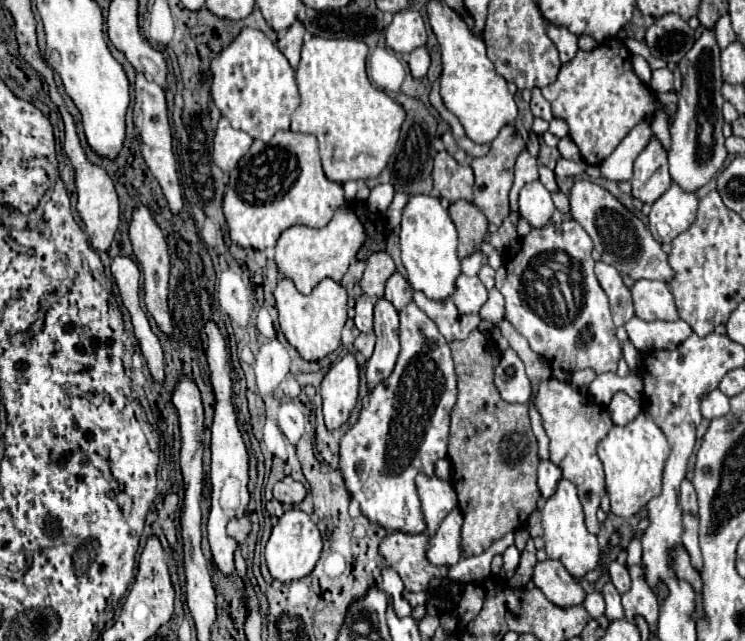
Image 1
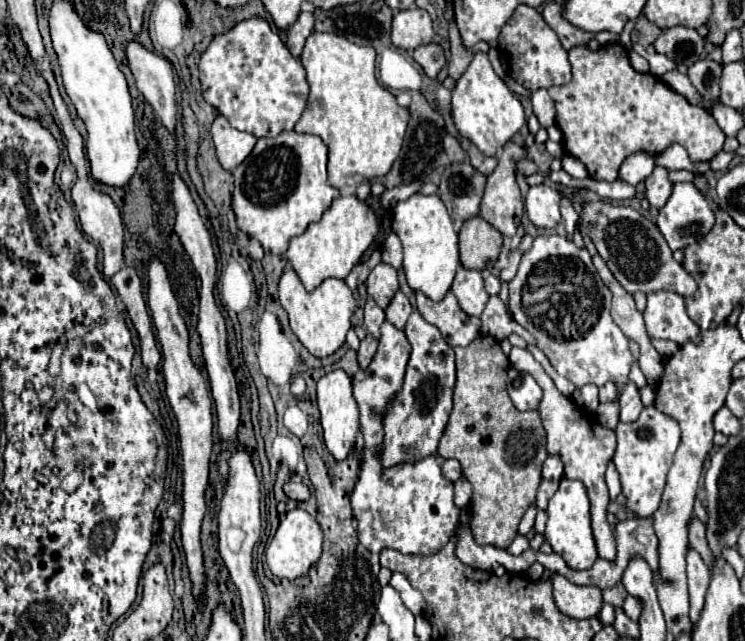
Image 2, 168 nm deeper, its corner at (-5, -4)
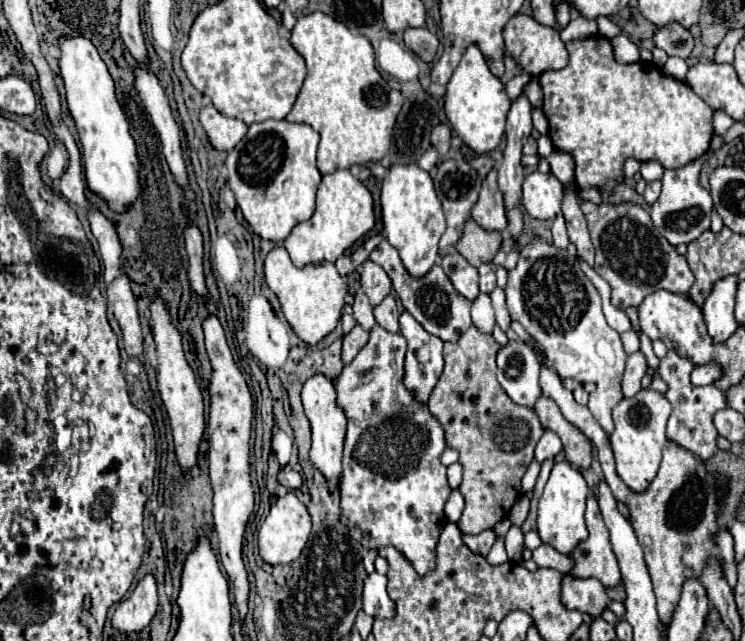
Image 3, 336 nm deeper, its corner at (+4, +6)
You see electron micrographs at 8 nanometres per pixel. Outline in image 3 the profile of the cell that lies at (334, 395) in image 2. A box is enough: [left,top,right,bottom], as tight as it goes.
[301,374,347,480]

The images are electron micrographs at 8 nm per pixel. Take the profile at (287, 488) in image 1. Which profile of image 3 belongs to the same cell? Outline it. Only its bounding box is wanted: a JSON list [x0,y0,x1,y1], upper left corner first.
[277,468,301,490]

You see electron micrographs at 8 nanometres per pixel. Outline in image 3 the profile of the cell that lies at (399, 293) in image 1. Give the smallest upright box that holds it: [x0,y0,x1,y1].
[375,294,399,332]

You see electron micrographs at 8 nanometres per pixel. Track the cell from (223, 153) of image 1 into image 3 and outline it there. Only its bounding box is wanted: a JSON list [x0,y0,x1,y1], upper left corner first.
[199,104,247,152]

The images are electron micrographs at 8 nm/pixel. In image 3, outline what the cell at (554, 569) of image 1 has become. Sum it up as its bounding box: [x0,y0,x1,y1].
[561,574,607,618]

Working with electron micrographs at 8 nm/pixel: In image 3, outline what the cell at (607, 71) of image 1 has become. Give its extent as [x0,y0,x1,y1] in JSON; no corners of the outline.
[539,36,713,192]

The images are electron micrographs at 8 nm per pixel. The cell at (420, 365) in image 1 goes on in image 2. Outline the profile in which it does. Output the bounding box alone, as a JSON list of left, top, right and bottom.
[382,310,456,468]

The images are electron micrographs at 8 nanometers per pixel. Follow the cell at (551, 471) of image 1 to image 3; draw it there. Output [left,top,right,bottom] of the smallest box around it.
[535,430,561,464]

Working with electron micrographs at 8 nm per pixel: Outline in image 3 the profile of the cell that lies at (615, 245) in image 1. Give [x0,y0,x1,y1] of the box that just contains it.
[581,200,695,310]

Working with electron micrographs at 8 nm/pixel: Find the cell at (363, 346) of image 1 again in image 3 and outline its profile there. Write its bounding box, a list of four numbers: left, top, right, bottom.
[343,326,369,364]

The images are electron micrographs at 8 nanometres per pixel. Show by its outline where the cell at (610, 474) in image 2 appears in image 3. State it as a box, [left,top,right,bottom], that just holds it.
[505,236,627,436]

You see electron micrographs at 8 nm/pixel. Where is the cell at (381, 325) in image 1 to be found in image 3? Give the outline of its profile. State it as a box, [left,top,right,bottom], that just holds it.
[335,326,449,574]

